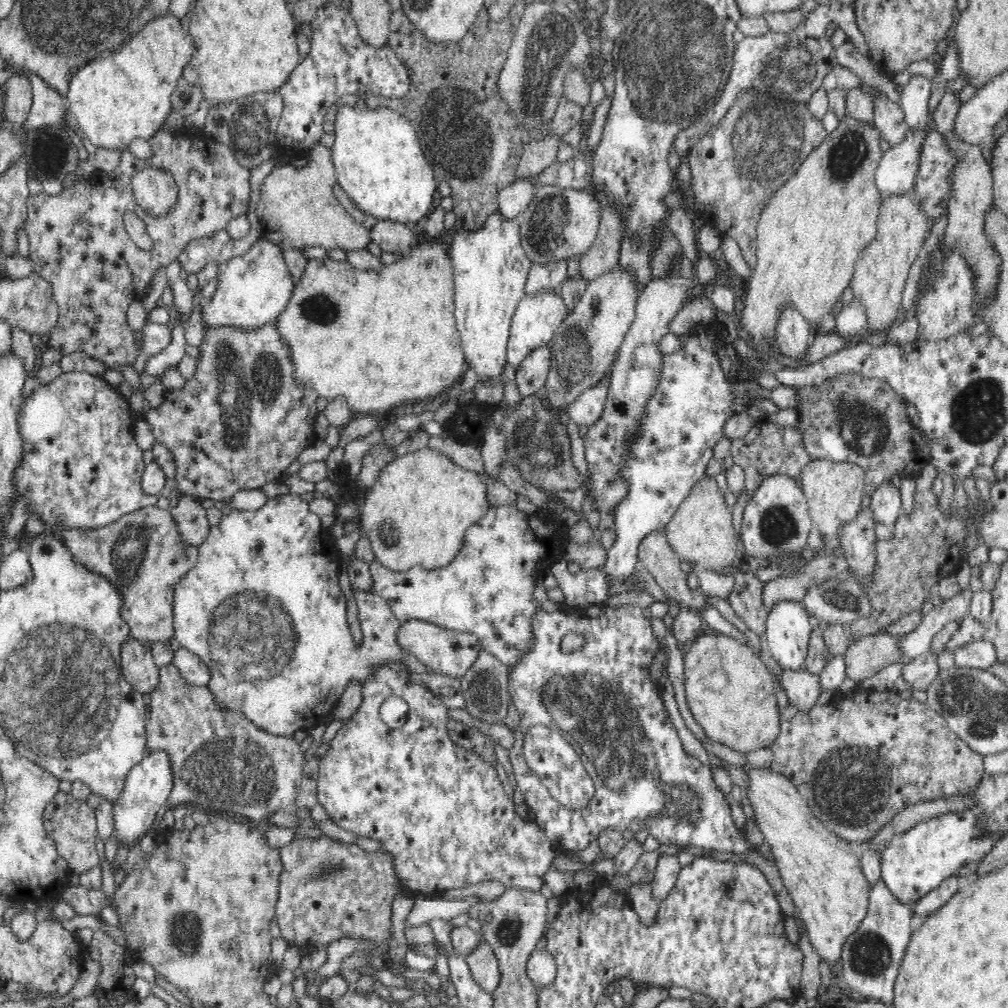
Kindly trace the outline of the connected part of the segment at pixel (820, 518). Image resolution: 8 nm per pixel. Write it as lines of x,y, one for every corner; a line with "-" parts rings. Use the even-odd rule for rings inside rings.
811,459
803,465
798,479
808,503
813,527
827,539
839,538
841,526
854,520
864,502
868,500
865,492
865,470
852,461

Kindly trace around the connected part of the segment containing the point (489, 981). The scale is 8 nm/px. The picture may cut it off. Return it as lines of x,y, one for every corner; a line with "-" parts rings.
479,941
470,952
465,954
465,959
476,984
492,994
498,986
499,966
490,945

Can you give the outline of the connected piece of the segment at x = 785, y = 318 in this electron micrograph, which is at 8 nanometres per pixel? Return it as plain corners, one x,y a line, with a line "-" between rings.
784,306
780,310
774,329
776,329
774,345
778,345
779,352
790,356
792,360
806,356
809,342
812,340
810,325
795,306

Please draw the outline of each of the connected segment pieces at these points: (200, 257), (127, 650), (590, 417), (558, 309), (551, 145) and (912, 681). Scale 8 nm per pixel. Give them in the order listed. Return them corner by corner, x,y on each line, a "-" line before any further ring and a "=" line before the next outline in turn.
226,229
216,232
212,238
194,238
180,252
177,260
188,274
198,274
206,264
217,260
221,249
230,239
=
129,636
121,648
121,668
125,680
140,694
158,688
160,668
154,662
150,644
=
602,378
600,384
594,384
590,390
586,389
567,407
569,418
580,427
593,427
604,412
607,390
608,378
=
542,290
542,292
536,292
535,295
524,295
516,306
511,320
506,352
508,364
516,371
520,362
530,354
530,351
548,346
556,329
566,316
568,316
567,308
560,291
=
547,135
538,142
528,142
522,146
523,153
516,169
517,177
540,174
544,168
556,162
559,146
557,136
=
928,652
902,665
901,676
910,687
926,691
932,680
936,678
938,670
937,657

